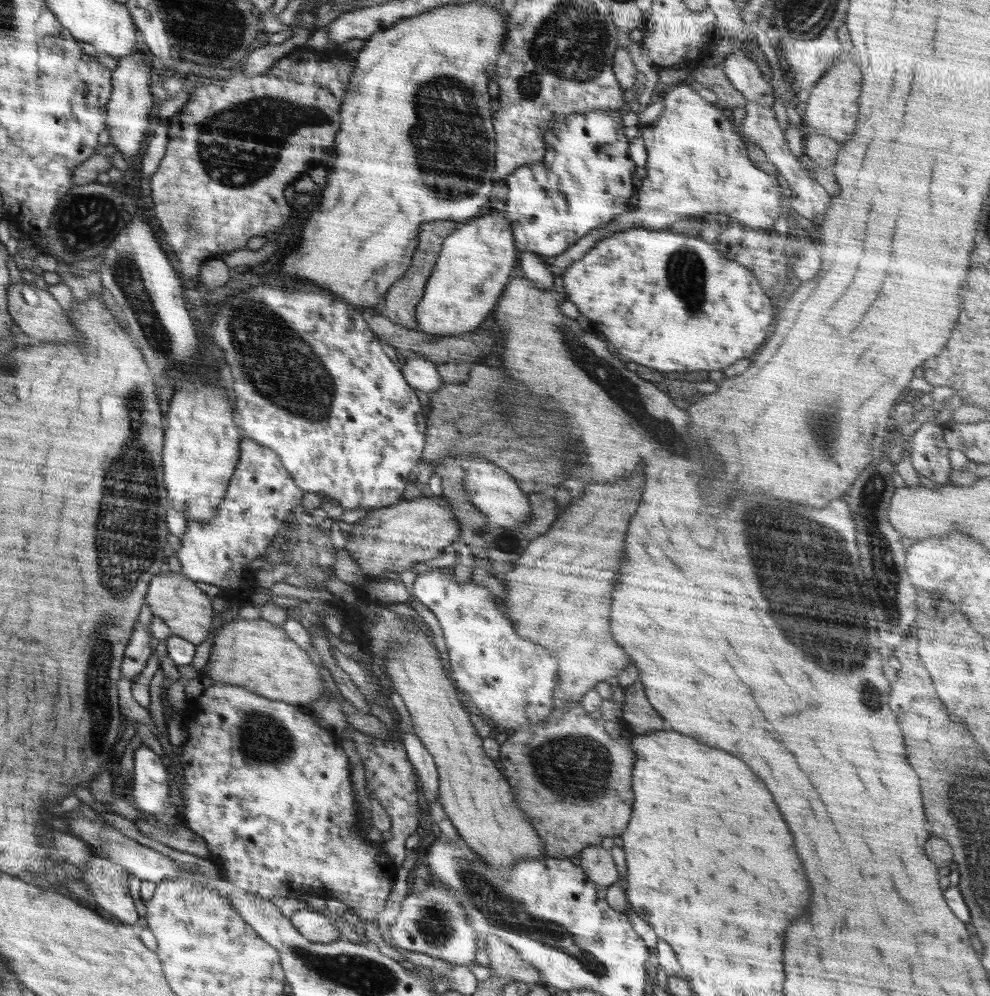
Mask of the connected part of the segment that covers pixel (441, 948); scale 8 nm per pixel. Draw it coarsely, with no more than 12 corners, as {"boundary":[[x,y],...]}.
{"boundary":[[409,891],[388,926],[396,948],[458,965],[481,936],[454,891]]}

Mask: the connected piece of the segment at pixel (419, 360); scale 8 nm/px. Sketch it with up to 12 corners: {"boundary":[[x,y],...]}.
{"boundary":[[403,360],[408,385],[429,395],[445,384],[432,361]]}

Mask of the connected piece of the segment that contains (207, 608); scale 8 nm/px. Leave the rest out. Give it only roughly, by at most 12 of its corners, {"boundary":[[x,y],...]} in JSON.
{"boundary":[[160,572],[147,600],[173,635],[210,636],[213,600],[182,574]]}

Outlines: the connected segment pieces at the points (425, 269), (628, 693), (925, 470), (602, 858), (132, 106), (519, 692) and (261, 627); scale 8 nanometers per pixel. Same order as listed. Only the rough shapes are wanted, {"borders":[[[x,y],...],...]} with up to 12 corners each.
{"borders":[[[450,220],[422,223],[410,267],[384,295],[388,320],[418,328],[416,308]],[[642,683],[624,687],[622,723],[635,735],[663,730]],[[932,420],[912,438],[912,466],[940,485],[952,471],[945,426]],[[588,846],[581,867],[596,888],[618,883],[610,851]],[[118,58],[107,119],[130,174],[152,127],[152,62]],[[425,569],[450,676],[508,733],[557,715],[558,660],[475,582]],[[281,625],[220,626],[205,674],[290,704],[324,681]]]}

